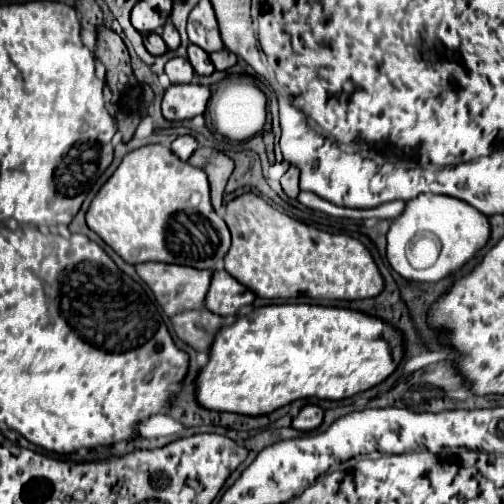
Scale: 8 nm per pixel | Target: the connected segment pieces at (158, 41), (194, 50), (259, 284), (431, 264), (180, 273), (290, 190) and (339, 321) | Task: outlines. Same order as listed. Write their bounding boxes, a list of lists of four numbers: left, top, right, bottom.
[[144,32,168,56],[188,44,214,76],[224,192,384,300],[386,194,490,282],[134,262,212,316],[280,166,300,198],[196,304,402,416]]

